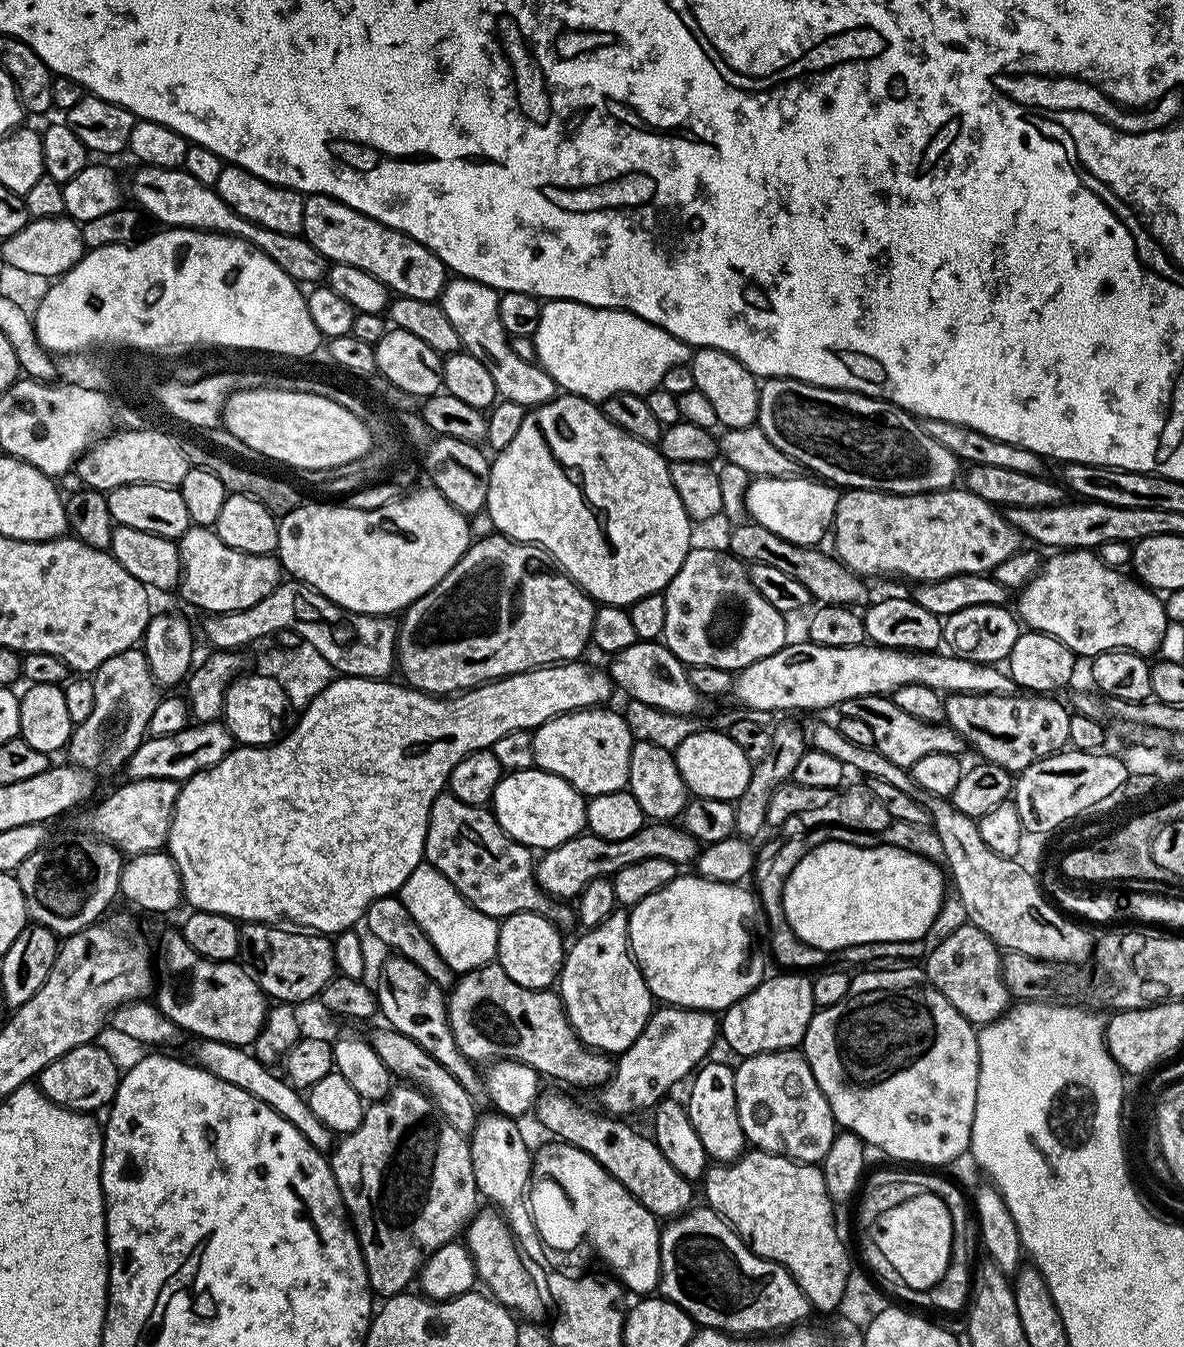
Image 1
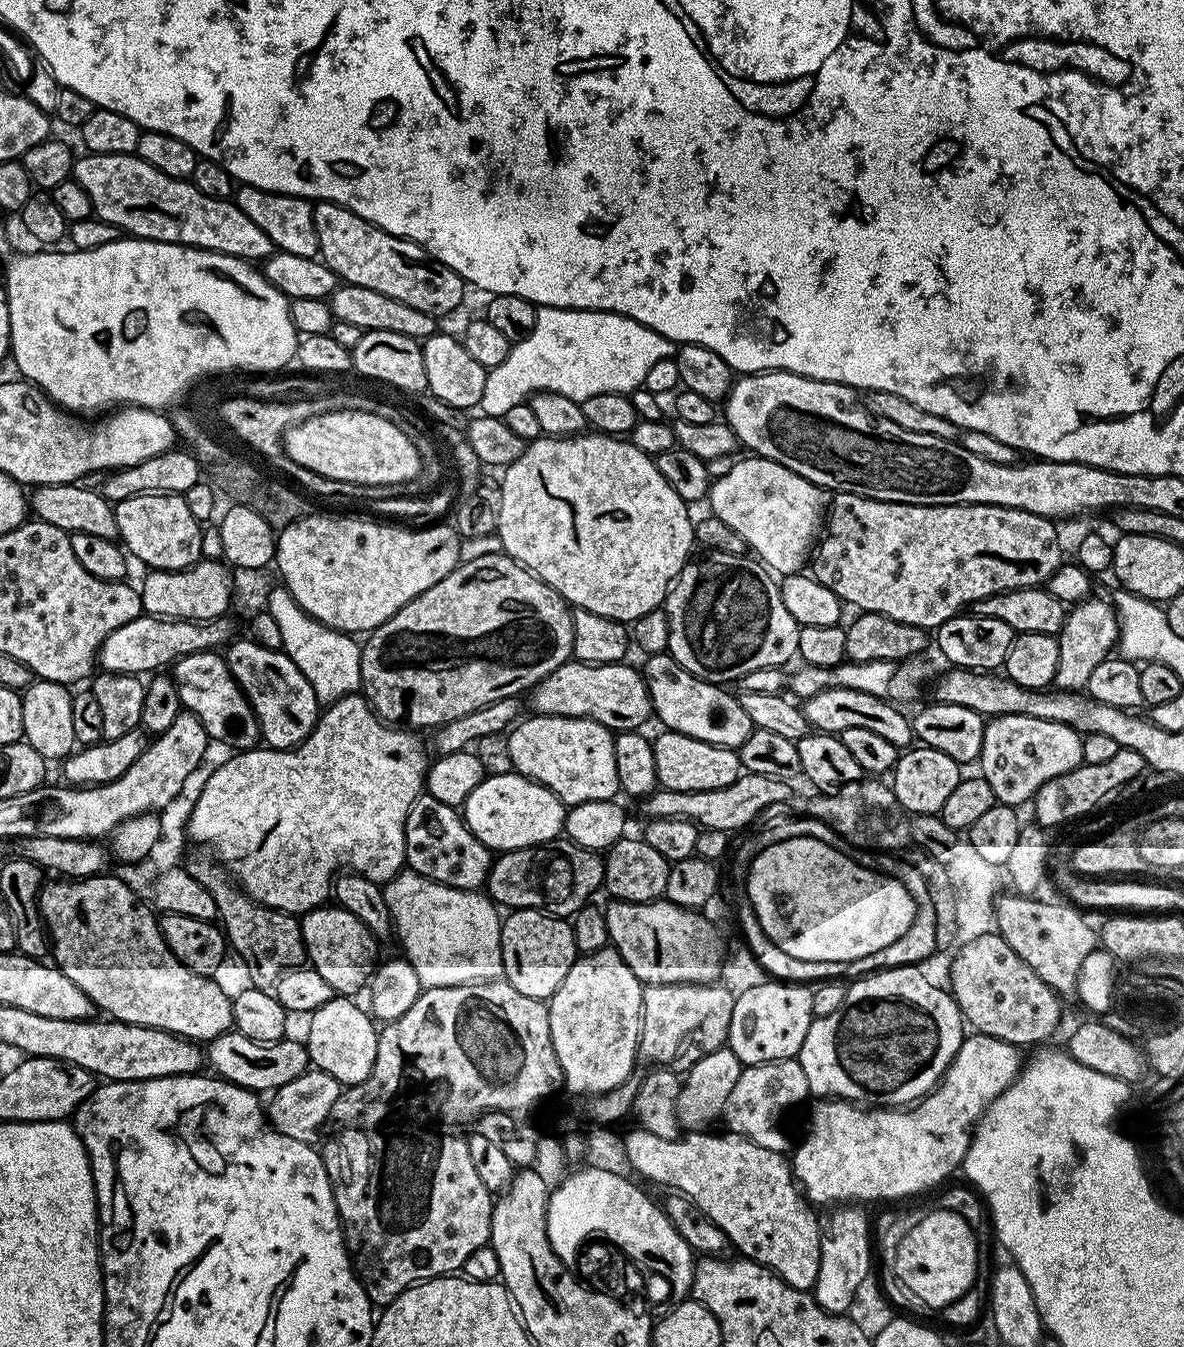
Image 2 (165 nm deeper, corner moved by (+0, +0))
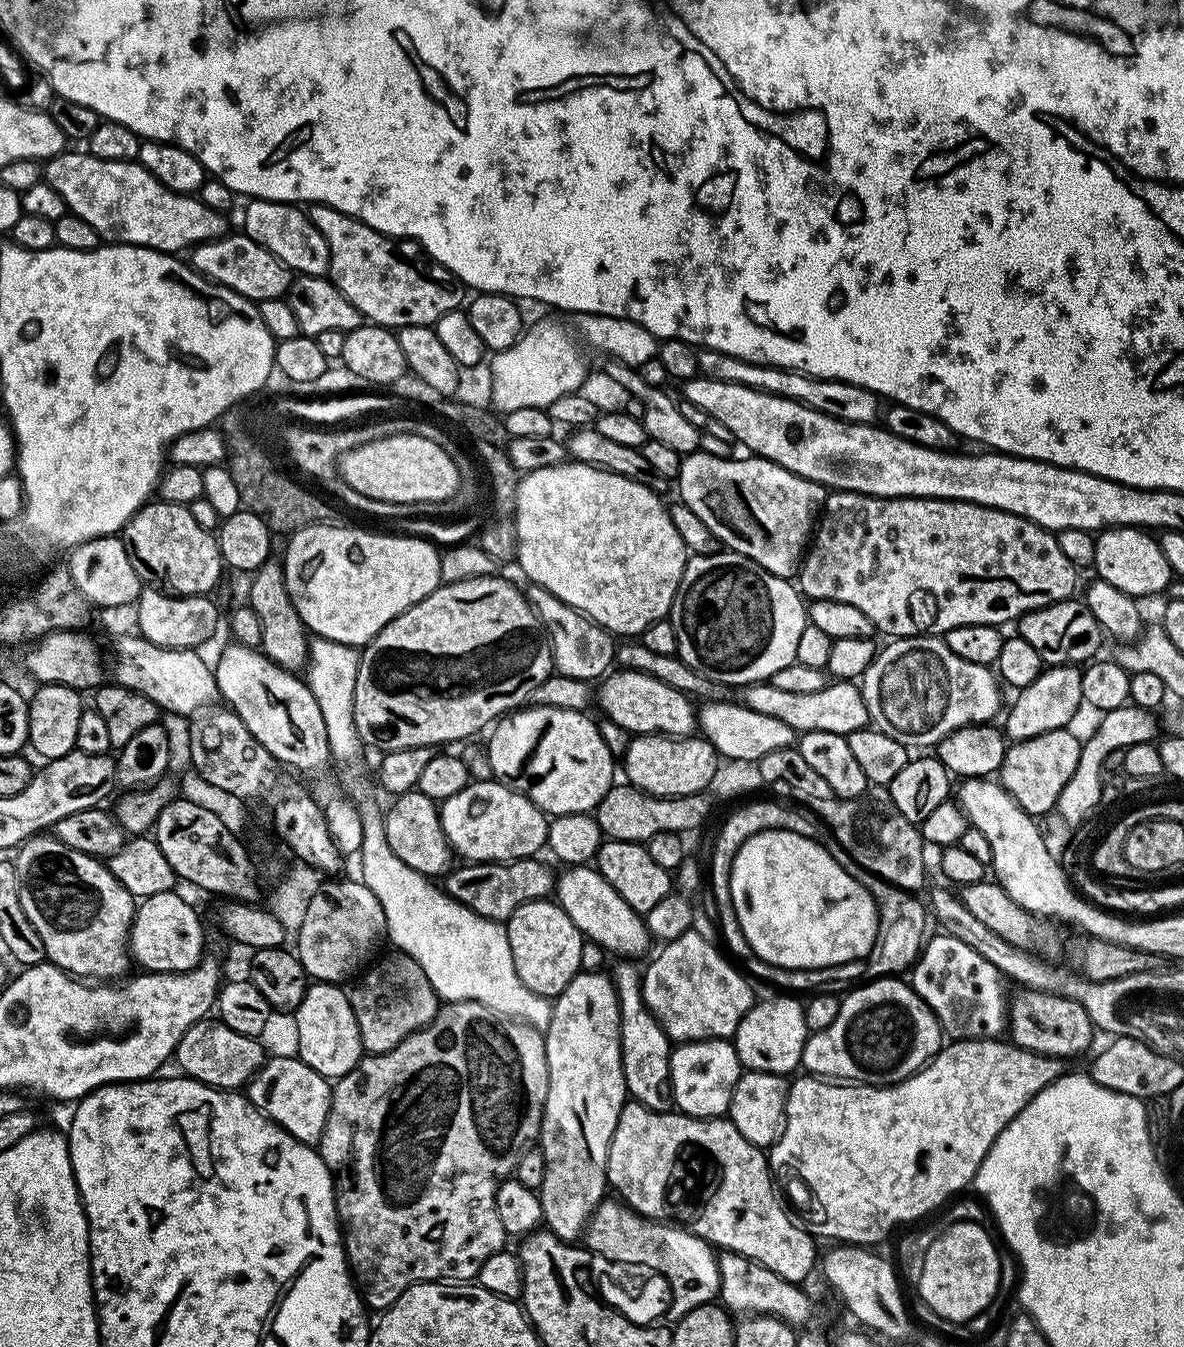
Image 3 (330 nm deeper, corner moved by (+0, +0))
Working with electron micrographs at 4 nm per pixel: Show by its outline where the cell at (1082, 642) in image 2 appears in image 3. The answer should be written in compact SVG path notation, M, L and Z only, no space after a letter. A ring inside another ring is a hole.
M1052 666L1041 671L1040 676L1030 686L1019 689L1015 693L1016 701L1012 709L1003 717L1002 731L1009 741L1029 740L1038 734L1046 734L1050 730L1068 728L1075 718L1076 711L1084 704L1082 694L1081 669L1076 666Z

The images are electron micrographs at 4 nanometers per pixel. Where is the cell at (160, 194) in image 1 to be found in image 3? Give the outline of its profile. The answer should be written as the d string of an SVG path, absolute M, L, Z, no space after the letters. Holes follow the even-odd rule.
M65 150L42 168L43 183L54 186L66 202L69 213L90 222L101 241L133 244L159 252L180 254L229 231L230 220L223 212L210 210L192 194L181 194L162 186L154 174L131 160L107 160L87 151Z

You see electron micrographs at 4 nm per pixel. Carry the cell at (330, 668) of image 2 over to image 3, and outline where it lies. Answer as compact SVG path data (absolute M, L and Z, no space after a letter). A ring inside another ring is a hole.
M316 638L308 645L306 665L306 683L326 722L331 763L337 764L339 783L362 822L359 879L382 904L387 939L392 939L403 955L414 958L422 966L422 974L430 978L430 986L434 986L437 996L449 1001L479 1000L497 1010L520 1008L526 989L514 970L507 927L474 914L474 910L450 898L439 883L418 874L418 870L410 870L384 840L385 809L382 804L380 808L373 777L372 780L368 777L368 764L364 761L366 746L354 726L354 682L358 682L360 653L359 647Z

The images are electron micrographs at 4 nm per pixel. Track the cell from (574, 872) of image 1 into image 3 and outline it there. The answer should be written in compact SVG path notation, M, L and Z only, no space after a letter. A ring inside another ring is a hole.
M540 858L510 860L507 862L468 862L463 866L465 868L460 868L460 866L453 867L452 871L443 877L442 887L444 891L448 893L450 898L462 902L462 906L474 910L474 914L497 922L507 922L514 914L514 910L526 902L551 897L557 882L554 872L552 876L551 870L540 861Z

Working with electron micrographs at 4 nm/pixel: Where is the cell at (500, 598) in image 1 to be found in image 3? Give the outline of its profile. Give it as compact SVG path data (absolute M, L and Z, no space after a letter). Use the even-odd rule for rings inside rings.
M502 574L491 576L476 576L456 581L453 584L441 583L429 596L422 598L414 606L410 606L398 618L394 618L373 640L363 645L358 666L358 682L354 682L354 726L360 735L360 741L365 746L372 744L380 748L381 753L394 750L406 750L410 746L441 746L452 744L455 740L468 742L473 739L475 732L480 732L484 727L495 725L501 718L509 715L513 710L527 705L532 699L534 690L546 682L548 676L553 675L552 641L544 629L540 616L532 608L531 602L523 591L519 592Z

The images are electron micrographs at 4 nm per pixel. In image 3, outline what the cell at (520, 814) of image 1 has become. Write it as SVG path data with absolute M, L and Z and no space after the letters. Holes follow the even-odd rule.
M493 778L478 780L467 784L454 798L443 801L438 808L444 832L457 857L465 856L468 862L507 862L510 860L527 860L535 857L539 848L548 843L549 817L534 802L526 799L521 792L507 788L505 784Z

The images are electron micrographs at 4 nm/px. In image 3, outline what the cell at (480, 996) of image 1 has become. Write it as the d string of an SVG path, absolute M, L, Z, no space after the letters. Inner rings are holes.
M454 1000L445 1003L440 1011L436 1013L436 1017L432 1019L427 1026L418 1029L414 1034L410 1034L397 1048L389 1052L377 1052L375 1054L365 1055L363 1059L361 1059L357 1071L347 1072L346 1075L339 1077L339 1079L335 1081L332 1090L330 1114L324 1127L324 1133L320 1136L318 1151L323 1160L328 1163L329 1169L334 1177L336 1215L342 1225L344 1251L348 1257L349 1269L354 1277L355 1283L358 1285L358 1291L369 1309L377 1308L377 1310L383 1310L390 1307L406 1289L415 1284L475 1281L478 1270L482 1270L482 1262L486 1262L486 1258L490 1258L490 1254L498 1254L499 1252L505 1251L506 1244L504 1244L504 1240L506 1241L506 1233L502 1226L502 1218L498 1218L496 1192L500 1188L501 1183L515 1173L516 1164L519 1162L520 1156L523 1155L525 1149L529 1147L530 1142L535 1141L537 1137L539 1137L540 1124L544 1120L544 1103L546 1102L546 1094L548 1093L548 1063L546 1062L546 1046L544 1045L544 1037L541 1029L531 1028L528 1024L519 1024L518 1021L511 1020L508 1016L511 1015L494 1008L488 1008L479 1000Z

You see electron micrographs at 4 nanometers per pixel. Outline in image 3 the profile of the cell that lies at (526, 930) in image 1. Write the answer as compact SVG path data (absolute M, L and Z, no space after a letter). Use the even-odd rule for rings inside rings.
M551 899L531 900L514 910L514 914L507 920L508 941L510 942L510 954L514 958L514 970L518 978L522 978L525 989L536 996L549 996L555 998L567 984L581 971L582 948L586 941L583 932L570 922L566 910L562 910L560 905Z

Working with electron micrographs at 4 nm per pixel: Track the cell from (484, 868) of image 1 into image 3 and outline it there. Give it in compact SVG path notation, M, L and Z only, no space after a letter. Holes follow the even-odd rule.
M420 791L407 792L395 797L384 813L384 840L410 870L429 878L440 878L452 871L454 853L440 820L437 801L426 798Z

